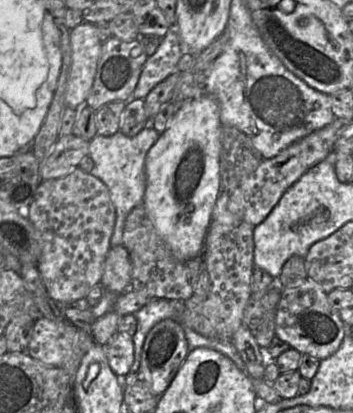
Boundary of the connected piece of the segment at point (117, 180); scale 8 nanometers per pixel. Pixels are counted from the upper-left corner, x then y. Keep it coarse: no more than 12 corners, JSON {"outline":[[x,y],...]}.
{"outline":[[118,131],[89,142],[91,174],[116,210],[111,247],[123,245],[125,220],[143,204],[145,159],[160,134]]}

